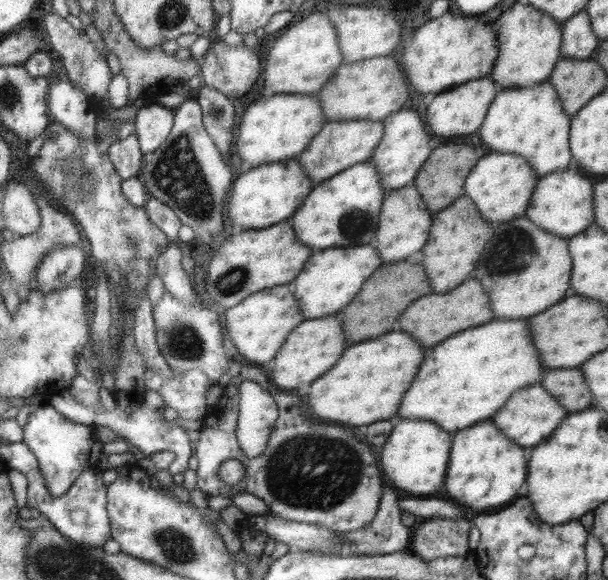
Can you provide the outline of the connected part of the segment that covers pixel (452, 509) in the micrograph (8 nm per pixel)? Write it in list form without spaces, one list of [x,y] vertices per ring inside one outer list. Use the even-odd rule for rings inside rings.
[[[406,498],[400,500],[399,506],[402,511],[410,512],[422,518],[447,518],[457,519],[462,514],[462,508],[454,502],[442,500],[442,498]]]

